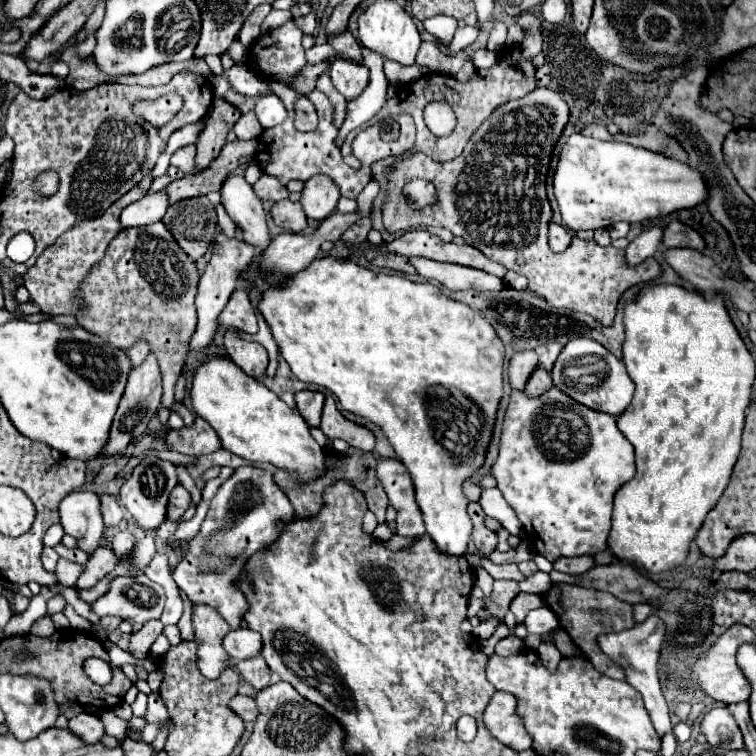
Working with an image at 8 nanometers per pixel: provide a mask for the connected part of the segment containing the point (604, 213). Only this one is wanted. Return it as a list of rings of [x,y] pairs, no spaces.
[[[571,134],[571,138],[565,142],[559,164],[553,178],[553,192],[559,204],[559,212],[563,218],[563,224],[575,232],[579,230],[597,230],[597,228],[611,228],[615,222],[641,222],[645,218],[657,218],[667,216],[681,208],[693,208],[699,202],[707,198],[707,186],[701,178],[701,174],[687,164],[681,164],[673,158],[649,152],[645,148],[637,148],[625,142],[605,142],[587,138],[583,134]]]

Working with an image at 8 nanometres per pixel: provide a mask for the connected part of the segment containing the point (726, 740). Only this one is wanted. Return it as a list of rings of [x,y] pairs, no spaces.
[[[727,706],[709,710],[701,720],[701,732],[707,736],[707,742],[723,750],[741,750],[743,736],[733,720],[733,714]]]

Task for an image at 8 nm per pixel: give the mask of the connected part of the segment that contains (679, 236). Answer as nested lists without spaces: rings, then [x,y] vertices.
[[[673,220],[673,222],[667,224],[663,244],[667,248],[693,248],[693,250],[699,250],[699,252],[705,250],[703,236],[697,230],[689,228],[687,224],[679,222],[679,220]]]

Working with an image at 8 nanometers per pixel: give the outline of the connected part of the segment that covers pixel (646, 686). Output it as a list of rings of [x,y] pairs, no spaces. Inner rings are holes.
[[[655,612],[645,622],[639,622],[639,624],[635,624],[633,628],[625,630],[625,632],[599,636],[601,650],[625,668],[627,682],[643,696],[645,708],[647,708],[647,712],[651,716],[651,722],[653,722],[659,736],[665,736],[667,732],[673,730],[673,722],[671,722],[671,716],[669,716],[669,706],[663,698],[659,678],[657,678],[657,658],[659,658],[659,648],[661,648],[663,636],[665,636],[665,626],[661,624],[661,618]]]

